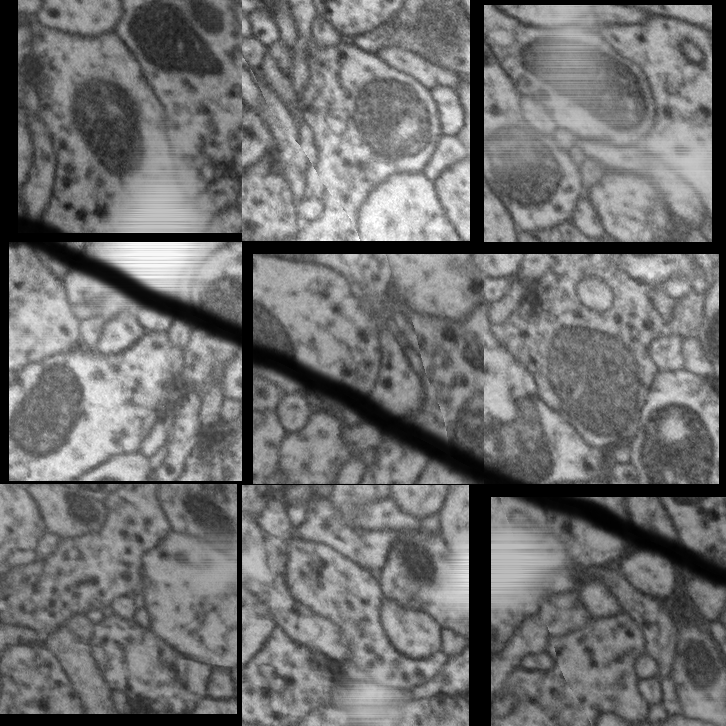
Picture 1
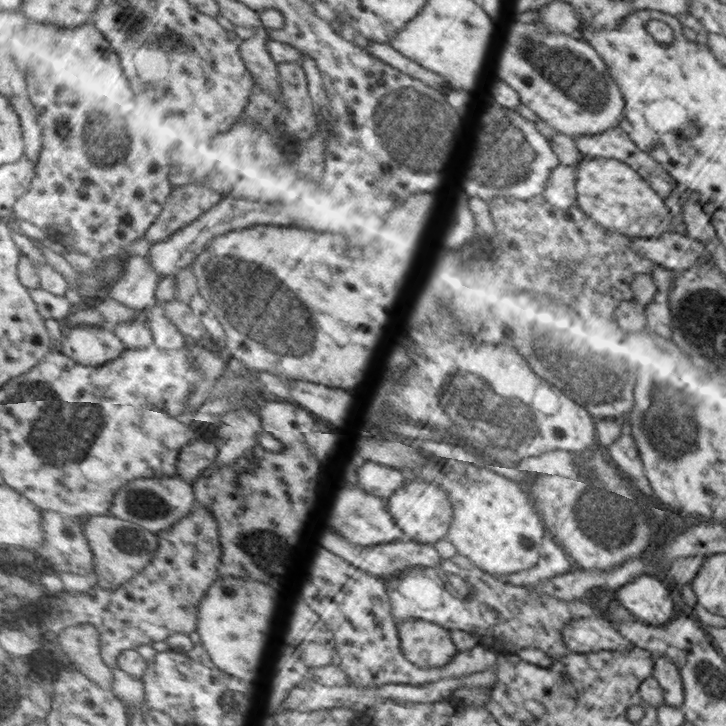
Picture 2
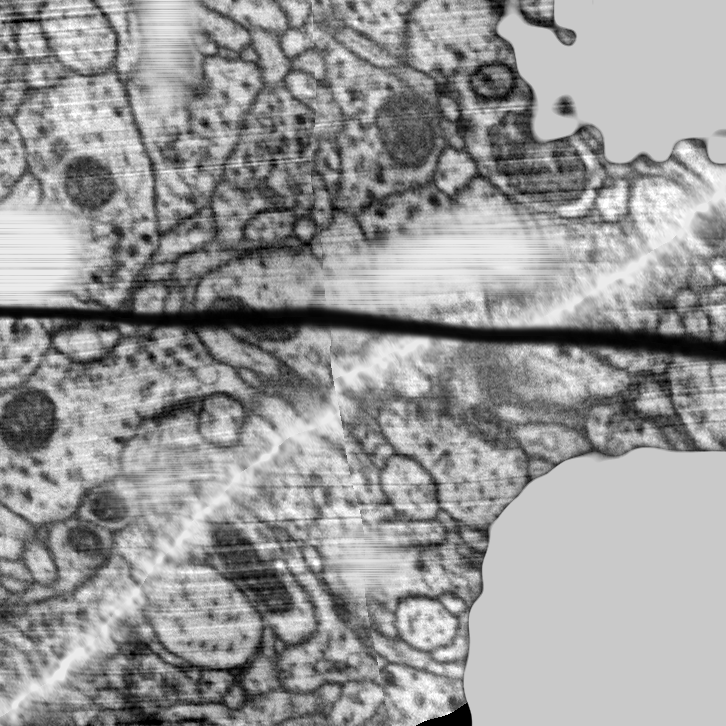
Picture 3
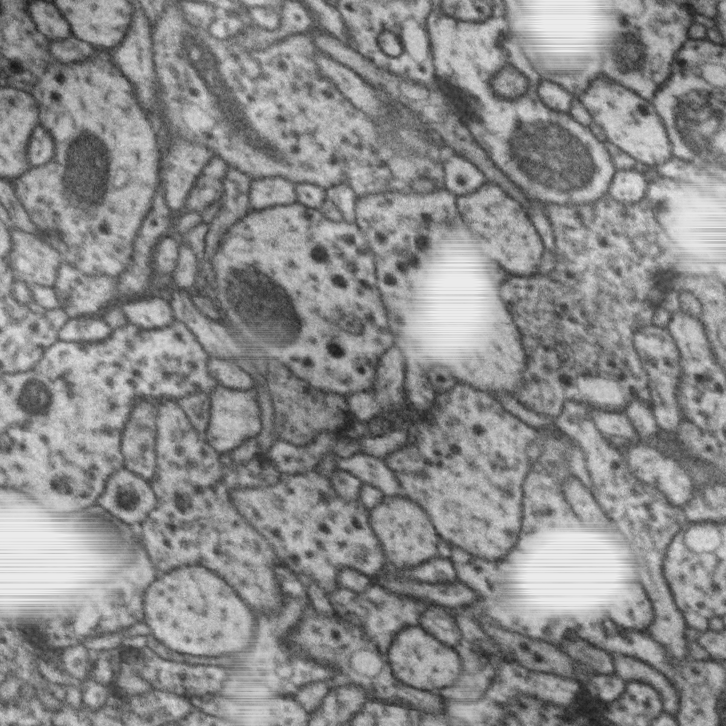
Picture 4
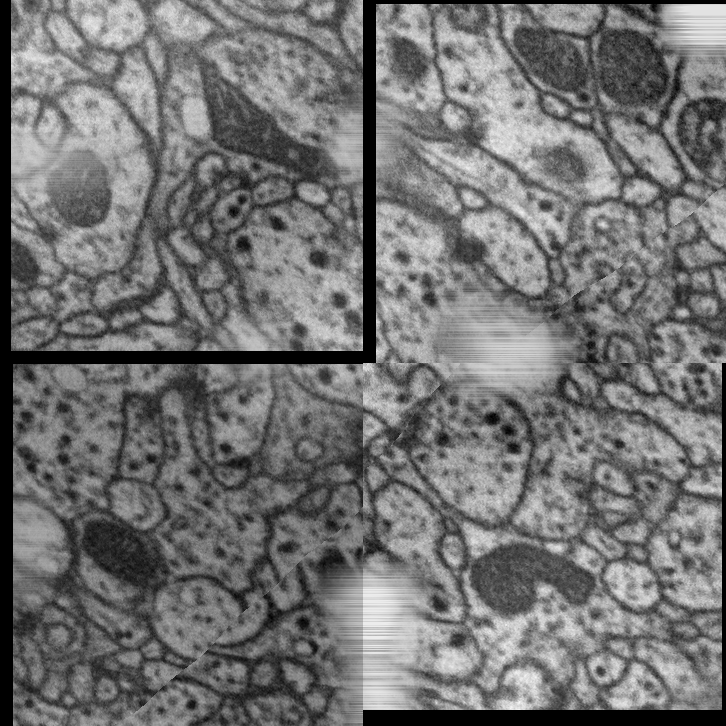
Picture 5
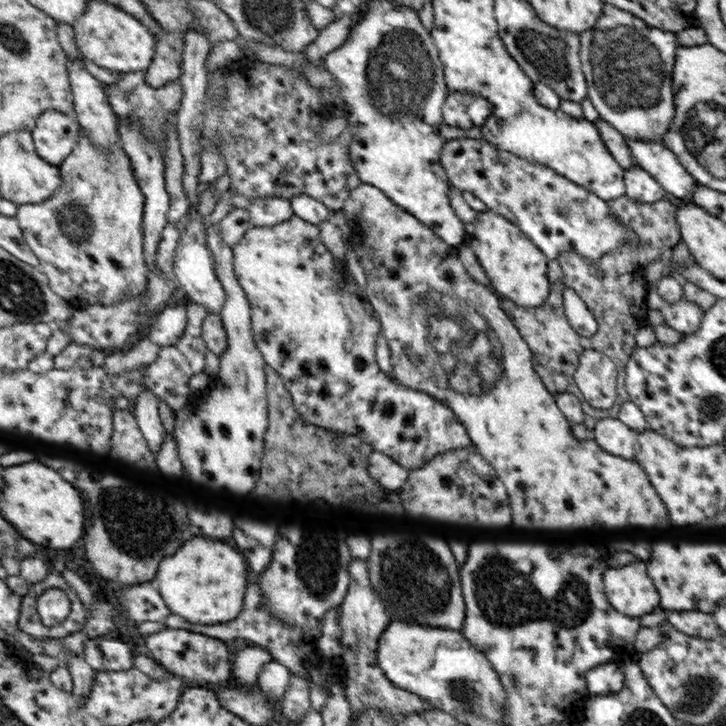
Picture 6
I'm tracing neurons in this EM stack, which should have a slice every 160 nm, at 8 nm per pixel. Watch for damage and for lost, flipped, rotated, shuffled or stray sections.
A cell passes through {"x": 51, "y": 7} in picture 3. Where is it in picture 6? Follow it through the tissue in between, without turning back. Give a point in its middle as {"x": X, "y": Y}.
{"x": 108, "y": 36}

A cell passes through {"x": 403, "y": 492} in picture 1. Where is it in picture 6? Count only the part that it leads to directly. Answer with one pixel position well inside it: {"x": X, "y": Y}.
{"x": 410, "y": 563}

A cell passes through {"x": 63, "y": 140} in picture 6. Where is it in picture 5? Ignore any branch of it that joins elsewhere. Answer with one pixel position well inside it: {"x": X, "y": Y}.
{"x": 53, "y": 124}

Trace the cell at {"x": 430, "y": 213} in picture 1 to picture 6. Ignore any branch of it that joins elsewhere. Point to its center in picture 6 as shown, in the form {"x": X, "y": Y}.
{"x": 445, "y": 332}

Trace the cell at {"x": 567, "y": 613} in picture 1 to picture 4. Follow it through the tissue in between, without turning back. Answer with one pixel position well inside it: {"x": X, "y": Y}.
{"x": 632, "y": 670}

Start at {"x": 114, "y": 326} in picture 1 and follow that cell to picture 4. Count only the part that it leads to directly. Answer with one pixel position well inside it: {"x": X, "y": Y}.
{"x": 75, "y": 330}

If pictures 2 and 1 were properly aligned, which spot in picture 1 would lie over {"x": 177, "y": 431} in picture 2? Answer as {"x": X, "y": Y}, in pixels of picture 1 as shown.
{"x": 151, "y": 405}

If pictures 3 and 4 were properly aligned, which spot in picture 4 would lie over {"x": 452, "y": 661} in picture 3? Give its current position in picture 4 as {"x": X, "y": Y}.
{"x": 447, "y": 691}

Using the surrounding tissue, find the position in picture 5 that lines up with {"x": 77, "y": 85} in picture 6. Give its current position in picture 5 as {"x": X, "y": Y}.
{"x": 80, "y": 67}

